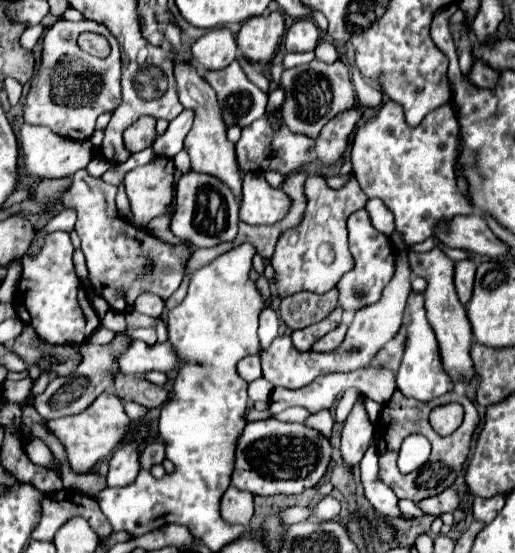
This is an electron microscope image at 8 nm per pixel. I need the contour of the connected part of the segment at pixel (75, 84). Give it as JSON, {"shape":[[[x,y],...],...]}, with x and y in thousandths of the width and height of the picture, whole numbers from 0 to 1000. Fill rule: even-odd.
{"shape":[[[115,36],[91,51],[83,65],[80,119],[60,145],[60,163],[45,188],[45,210],[56,224],[80,224],[99,231],[107,242],[138,253],[169,253],[184,235],[188,210],[219,203],[235,188],[235,108],[231,80],[219,61],[188,40],[157,36],[130,40]],[[157,58],[192,58],[216,80],[216,98],[208,105],[181,105],[150,83],[150,65]]]}

